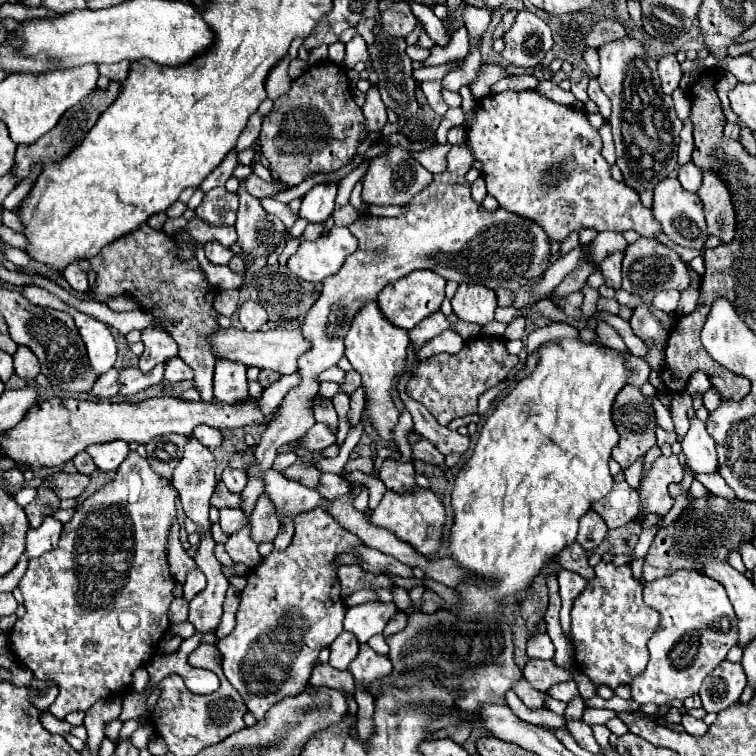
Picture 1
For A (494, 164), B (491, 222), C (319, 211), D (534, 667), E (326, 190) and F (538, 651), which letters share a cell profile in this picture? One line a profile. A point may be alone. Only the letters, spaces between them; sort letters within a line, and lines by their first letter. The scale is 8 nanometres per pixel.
A
B
C E
D
F

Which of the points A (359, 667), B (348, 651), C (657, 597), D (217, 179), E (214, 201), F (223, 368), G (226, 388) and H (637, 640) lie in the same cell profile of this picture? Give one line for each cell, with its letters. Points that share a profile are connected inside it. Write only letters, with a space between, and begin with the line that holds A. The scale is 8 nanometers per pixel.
A
B
C
D
E
F G
H

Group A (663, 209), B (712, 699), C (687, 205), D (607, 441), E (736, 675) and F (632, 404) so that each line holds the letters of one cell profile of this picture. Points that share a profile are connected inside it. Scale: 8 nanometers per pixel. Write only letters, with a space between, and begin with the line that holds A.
A C
B E
D
F

